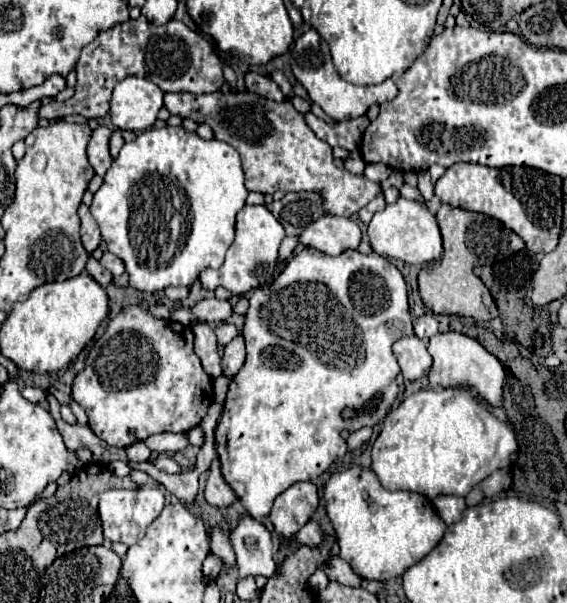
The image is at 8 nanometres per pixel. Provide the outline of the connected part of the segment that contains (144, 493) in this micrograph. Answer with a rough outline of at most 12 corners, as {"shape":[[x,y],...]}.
{"shape":[[155,485],[105,491],[99,501],[105,543],[127,547],[161,513]]}

